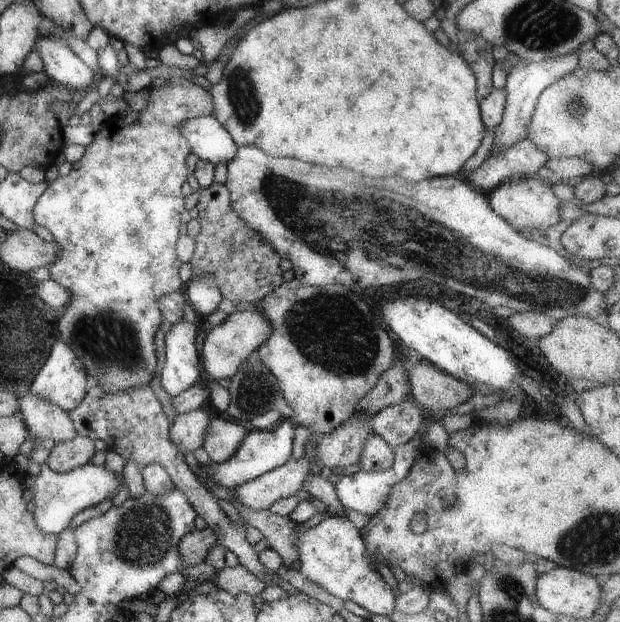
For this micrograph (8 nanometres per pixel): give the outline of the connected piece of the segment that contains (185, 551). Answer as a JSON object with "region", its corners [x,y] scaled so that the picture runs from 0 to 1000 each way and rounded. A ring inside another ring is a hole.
{"region":[[[334,846],[327,852],[311,852],[297,859],[285,878],[285,884],[295,897],[295,910],[327,904],[334,887],[348,875],[350,855]]]}

